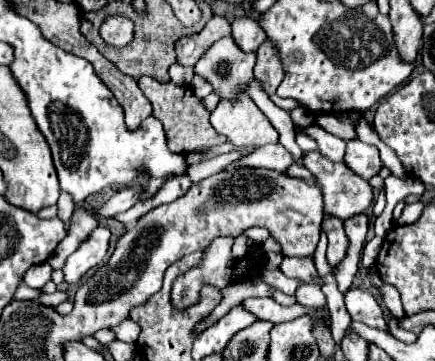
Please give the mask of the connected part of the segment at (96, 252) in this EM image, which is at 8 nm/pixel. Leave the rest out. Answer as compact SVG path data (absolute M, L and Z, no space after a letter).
M98 225L86 241L80 243L80 247L66 259L64 265L64 279L68 283L78 283L82 275L102 263L110 241L110 229L106 225Z

